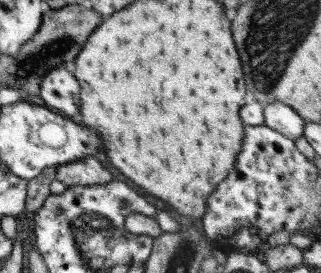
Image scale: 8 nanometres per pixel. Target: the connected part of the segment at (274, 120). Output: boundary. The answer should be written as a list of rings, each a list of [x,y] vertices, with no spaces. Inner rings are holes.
[[[268,103],[263,107],[263,124],[277,130],[284,137],[294,140],[303,136],[305,121],[288,105],[283,103]]]

